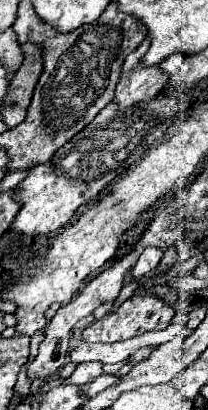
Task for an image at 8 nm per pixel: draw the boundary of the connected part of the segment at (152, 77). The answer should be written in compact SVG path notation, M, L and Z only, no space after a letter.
M149 38L125 58L113 98L117 108L129 108L139 102L149 102L167 84L167 74L163 74L157 66L139 68L139 60L147 52L147 48L149 48Z

